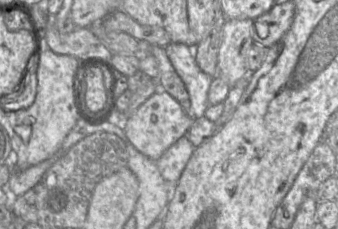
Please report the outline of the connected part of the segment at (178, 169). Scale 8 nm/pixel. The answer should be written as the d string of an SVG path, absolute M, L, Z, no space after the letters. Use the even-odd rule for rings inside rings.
M183 136L163 153L156 165L165 181L178 182L195 148L188 137Z

